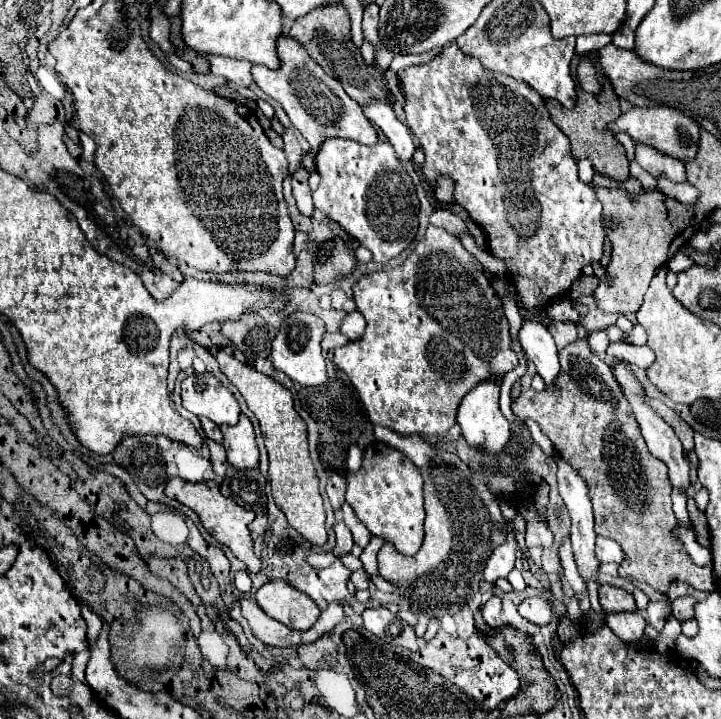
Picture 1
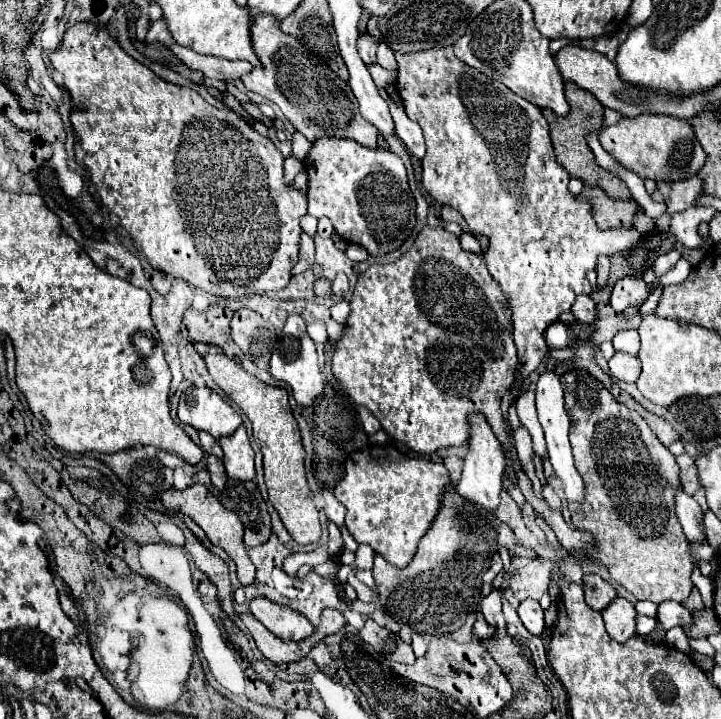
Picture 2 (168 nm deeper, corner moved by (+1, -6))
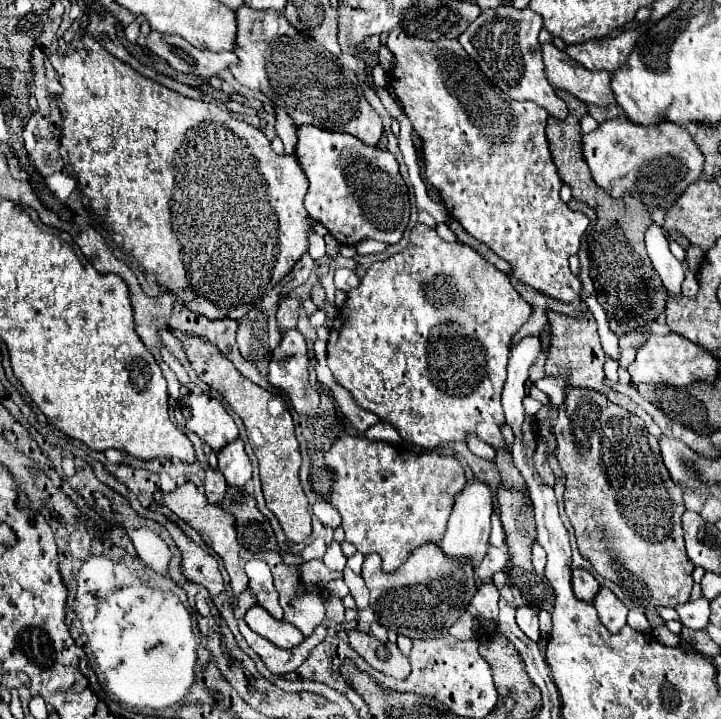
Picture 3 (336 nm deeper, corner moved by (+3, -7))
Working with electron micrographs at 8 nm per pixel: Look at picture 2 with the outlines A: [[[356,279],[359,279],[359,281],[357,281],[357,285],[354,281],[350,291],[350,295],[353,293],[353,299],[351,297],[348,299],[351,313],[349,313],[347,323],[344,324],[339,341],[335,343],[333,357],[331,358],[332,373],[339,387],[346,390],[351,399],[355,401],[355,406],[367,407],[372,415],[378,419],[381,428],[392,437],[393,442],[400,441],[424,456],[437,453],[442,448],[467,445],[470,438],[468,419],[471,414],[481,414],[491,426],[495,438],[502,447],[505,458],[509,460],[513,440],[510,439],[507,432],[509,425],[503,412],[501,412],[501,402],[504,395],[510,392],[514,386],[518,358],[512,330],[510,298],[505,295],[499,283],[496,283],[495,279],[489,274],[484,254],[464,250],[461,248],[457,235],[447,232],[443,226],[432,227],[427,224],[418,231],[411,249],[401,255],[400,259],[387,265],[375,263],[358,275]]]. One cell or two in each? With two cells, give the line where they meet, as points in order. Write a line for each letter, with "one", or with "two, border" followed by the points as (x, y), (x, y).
A: one

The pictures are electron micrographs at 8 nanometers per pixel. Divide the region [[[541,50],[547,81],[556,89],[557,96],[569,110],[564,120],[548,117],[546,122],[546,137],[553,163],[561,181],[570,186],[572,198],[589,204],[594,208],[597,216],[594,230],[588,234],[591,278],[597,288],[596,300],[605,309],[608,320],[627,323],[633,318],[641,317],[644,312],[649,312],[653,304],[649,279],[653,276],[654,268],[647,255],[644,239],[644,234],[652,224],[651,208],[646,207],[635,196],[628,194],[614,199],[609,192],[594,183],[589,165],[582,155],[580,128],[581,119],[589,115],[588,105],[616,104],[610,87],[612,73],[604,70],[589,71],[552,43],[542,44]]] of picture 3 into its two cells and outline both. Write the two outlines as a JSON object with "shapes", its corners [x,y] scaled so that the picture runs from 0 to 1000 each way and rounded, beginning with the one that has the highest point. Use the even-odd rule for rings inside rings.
{"shapes":[[[[766,60],[752,61],[750,70],[756,104],[767,122],[785,125],[802,139],[809,139],[811,146],[854,145],[846,121],[849,102],[817,99]]],[[[771,124],[771,129],[786,146],[789,157],[782,167],[767,163],[759,166],[757,191],[764,218],[778,252],[791,259],[793,275],[817,284],[824,289],[828,300],[824,320],[816,325],[820,387],[828,401],[827,417],[839,430],[843,445],[870,449],[878,442],[889,441],[893,434],[900,434],[906,423],[900,388],[906,384],[907,373],[897,355],[893,332],[893,325],[904,312],[903,289],[896,288],[881,273],[871,270],[852,277],[845,267],[824,255],[817,229],[807,216],[804,168],[811,160],[817,160],[816,146],[785,125]]]]}

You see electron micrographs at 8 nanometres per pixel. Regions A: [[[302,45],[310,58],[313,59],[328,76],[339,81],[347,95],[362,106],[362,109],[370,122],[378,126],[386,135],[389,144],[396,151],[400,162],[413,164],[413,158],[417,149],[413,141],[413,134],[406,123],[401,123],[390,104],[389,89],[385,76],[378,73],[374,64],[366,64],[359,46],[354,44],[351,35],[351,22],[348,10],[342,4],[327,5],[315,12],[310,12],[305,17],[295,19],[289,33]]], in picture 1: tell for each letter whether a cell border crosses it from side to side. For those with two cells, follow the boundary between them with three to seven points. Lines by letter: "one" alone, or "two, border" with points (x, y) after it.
A: two, border (389, 104), (382, 100), (374, 100), (362, 106)

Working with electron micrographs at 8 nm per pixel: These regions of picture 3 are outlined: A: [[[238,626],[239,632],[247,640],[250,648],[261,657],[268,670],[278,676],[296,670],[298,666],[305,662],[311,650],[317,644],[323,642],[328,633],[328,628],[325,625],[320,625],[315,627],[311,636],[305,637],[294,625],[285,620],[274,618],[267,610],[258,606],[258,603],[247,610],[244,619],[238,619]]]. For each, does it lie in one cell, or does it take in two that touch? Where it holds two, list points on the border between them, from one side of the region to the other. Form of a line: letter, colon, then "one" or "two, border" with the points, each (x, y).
A: two, border (244, 619), (253, 630), (279, 647), (293, 647), (305, 637)

